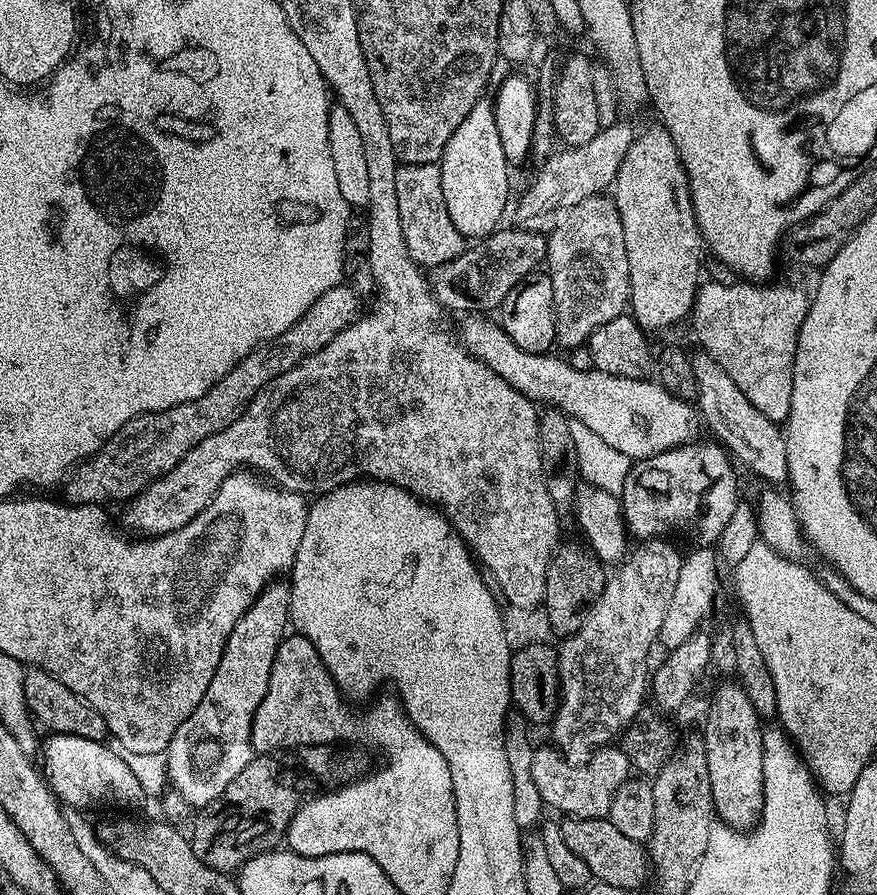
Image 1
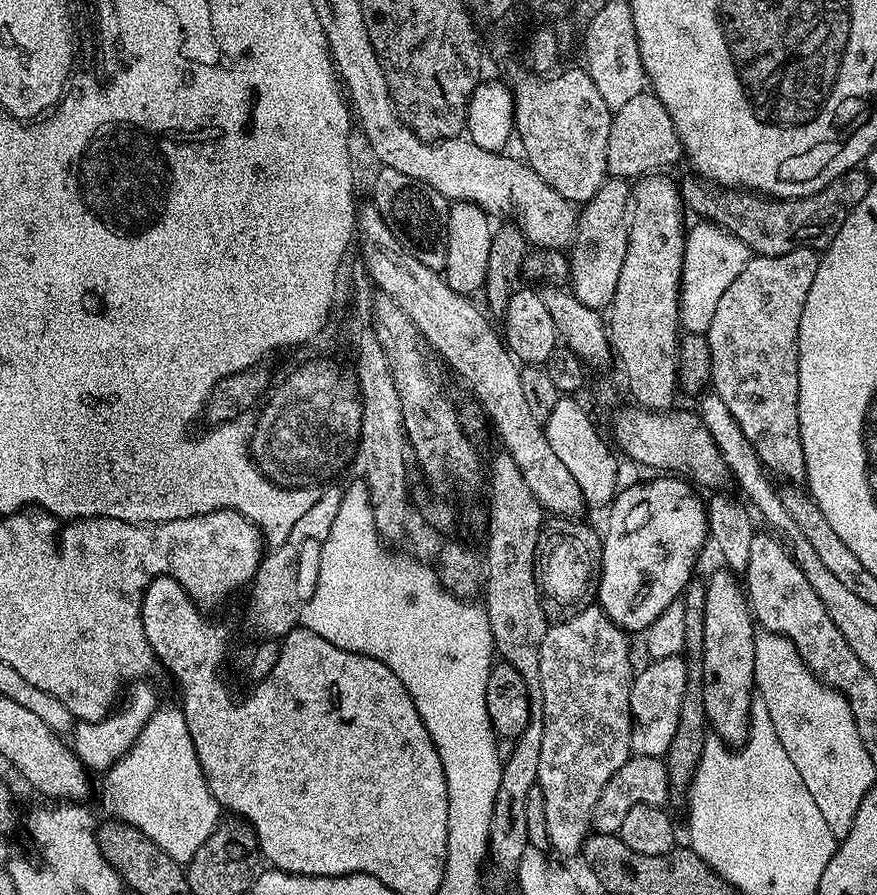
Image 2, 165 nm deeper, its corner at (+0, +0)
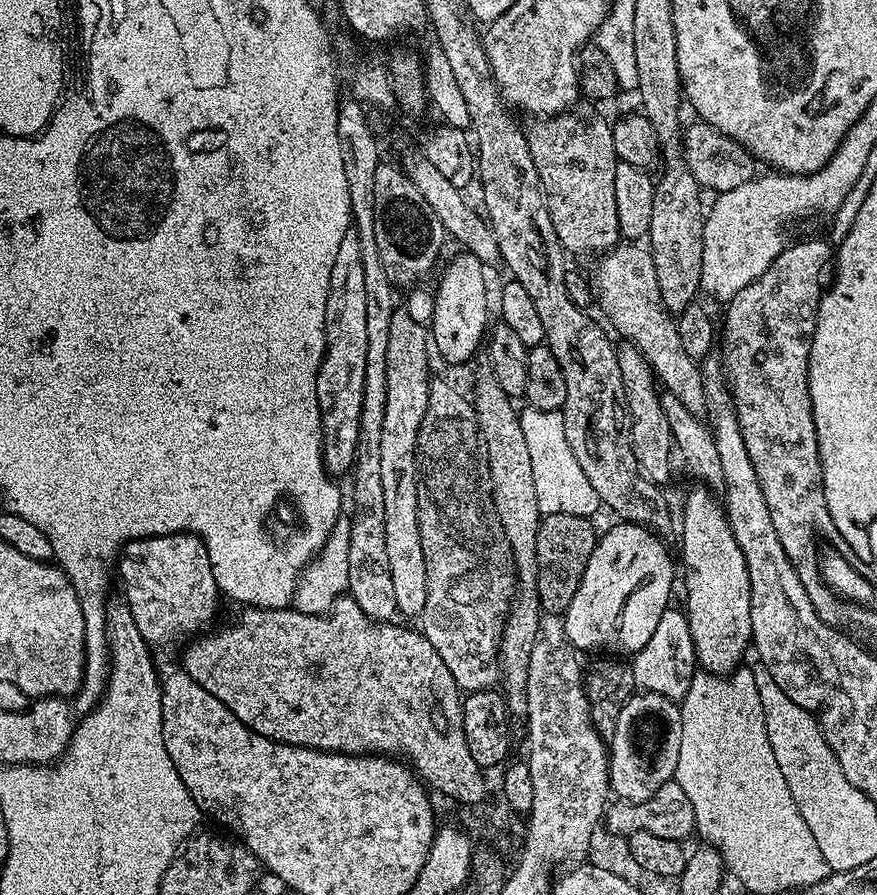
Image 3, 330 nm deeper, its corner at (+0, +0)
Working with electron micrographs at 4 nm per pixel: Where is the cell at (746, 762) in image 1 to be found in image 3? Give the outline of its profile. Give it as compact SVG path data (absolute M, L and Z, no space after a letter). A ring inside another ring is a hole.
M696 486L685 498L684 518L684 568L682 564L682 584L684 580L683 611L688 617L690 638L694 638L696 663L701 669L717 674L727 674L741 667L743 658L750 652L752 642L752 623L750 622L750 574L746 570L746 558L742 558L742 546L730 530L728 515L724 513L723 503L716 500L711 491Z

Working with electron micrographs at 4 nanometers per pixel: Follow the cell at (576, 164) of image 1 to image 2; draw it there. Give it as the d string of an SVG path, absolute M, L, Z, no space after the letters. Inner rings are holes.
M642 91L636 98L617 111L612 118L606 158L608 175L612 178L640 178L653 170L668 170L684 156L684 147L672 116L662 106L656 93Z

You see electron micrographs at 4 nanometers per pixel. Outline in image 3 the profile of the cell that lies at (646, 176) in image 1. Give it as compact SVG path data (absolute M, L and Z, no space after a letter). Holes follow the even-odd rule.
M624 342L616 349L618 370L622 370L622 386L630 418L630 438L634 458L638 462L640 472L655 484L664 486L672 476L672 456L674 460L674 445L670 422L666 422L666 414L662 410L661 393L658 390L656 374L648 359L635 345Z

